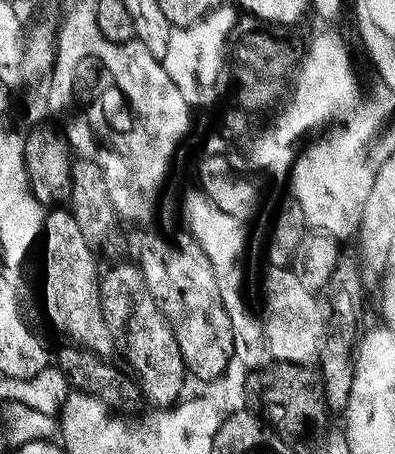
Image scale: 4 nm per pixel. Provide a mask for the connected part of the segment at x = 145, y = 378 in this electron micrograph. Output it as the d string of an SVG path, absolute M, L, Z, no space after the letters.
M115 264L108 272L104 271L100 281L101 308L105 314L105 322L111 330L118 351L123 352L127 359L126 367L137 377L140 390L146 397L146 403L156 409L168 409L180 402L184 395L183 387L189 381L189 373L185 362L181 358L181 346L177 346L177 338L171 329L171 323L165 318L161 306L153 298L149 286L143 277L142 267L135 264Z

